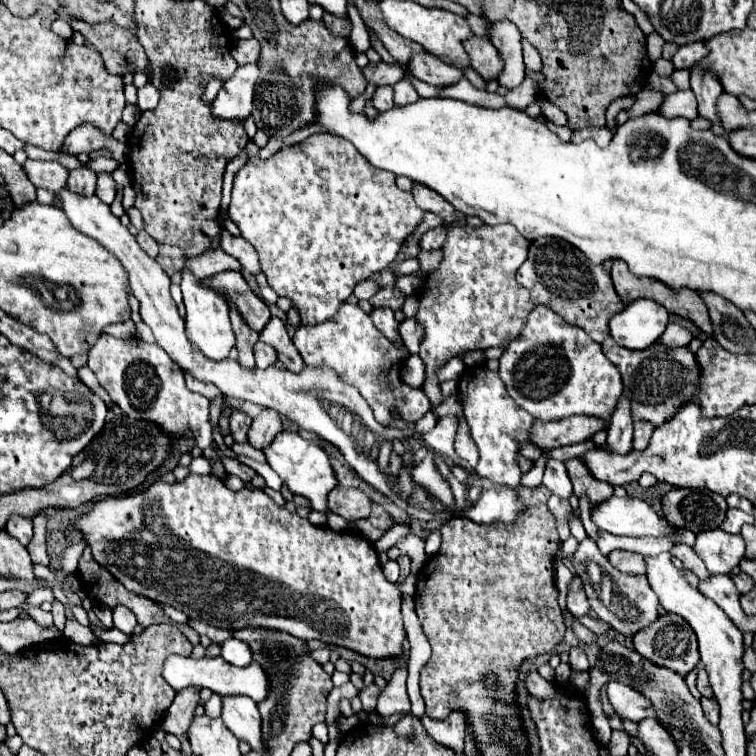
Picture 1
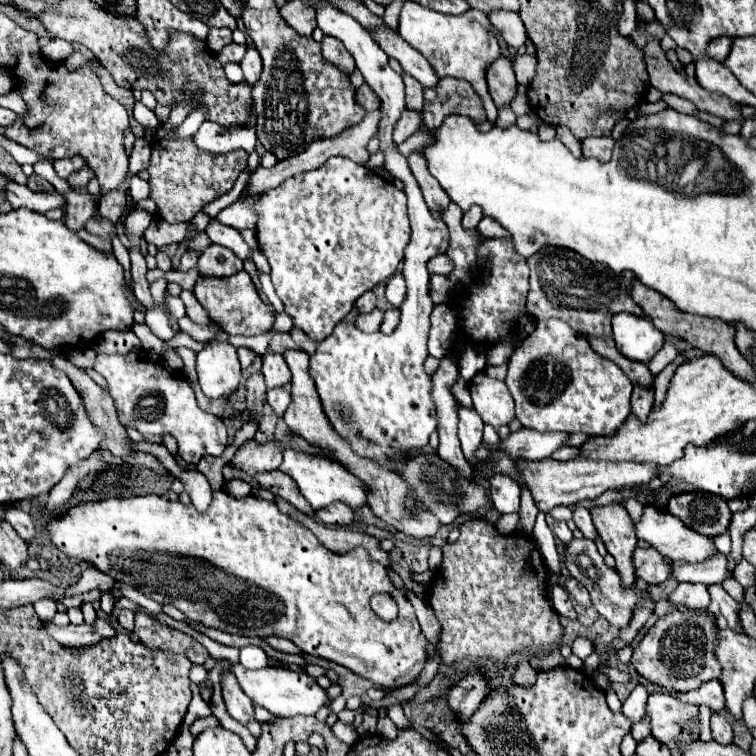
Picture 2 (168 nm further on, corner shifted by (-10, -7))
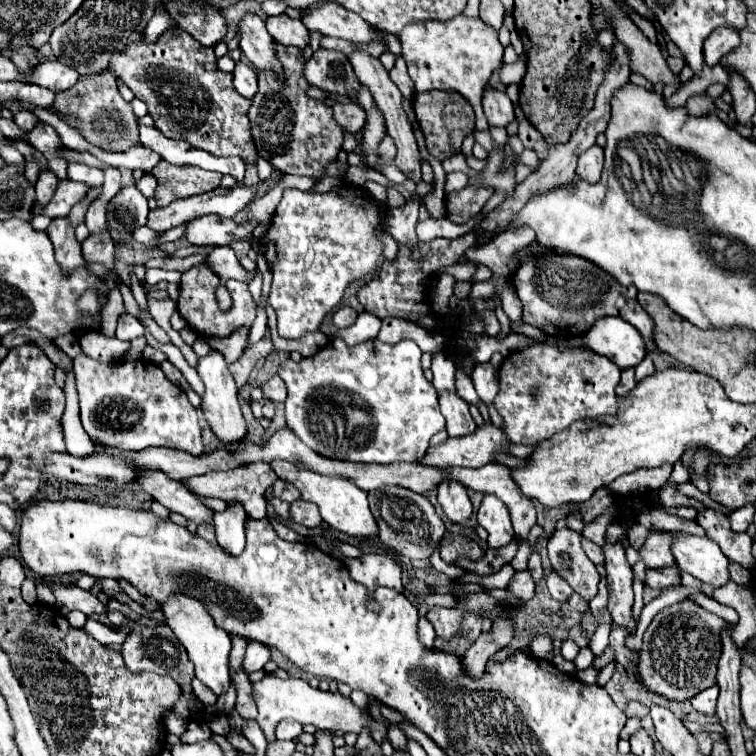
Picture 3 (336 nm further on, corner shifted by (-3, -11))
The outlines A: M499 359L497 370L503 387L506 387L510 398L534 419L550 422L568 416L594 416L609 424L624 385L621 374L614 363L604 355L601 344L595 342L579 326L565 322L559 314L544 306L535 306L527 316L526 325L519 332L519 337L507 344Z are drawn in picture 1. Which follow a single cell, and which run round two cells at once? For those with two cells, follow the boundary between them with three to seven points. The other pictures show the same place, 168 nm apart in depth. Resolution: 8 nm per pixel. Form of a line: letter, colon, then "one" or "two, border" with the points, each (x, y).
A: one

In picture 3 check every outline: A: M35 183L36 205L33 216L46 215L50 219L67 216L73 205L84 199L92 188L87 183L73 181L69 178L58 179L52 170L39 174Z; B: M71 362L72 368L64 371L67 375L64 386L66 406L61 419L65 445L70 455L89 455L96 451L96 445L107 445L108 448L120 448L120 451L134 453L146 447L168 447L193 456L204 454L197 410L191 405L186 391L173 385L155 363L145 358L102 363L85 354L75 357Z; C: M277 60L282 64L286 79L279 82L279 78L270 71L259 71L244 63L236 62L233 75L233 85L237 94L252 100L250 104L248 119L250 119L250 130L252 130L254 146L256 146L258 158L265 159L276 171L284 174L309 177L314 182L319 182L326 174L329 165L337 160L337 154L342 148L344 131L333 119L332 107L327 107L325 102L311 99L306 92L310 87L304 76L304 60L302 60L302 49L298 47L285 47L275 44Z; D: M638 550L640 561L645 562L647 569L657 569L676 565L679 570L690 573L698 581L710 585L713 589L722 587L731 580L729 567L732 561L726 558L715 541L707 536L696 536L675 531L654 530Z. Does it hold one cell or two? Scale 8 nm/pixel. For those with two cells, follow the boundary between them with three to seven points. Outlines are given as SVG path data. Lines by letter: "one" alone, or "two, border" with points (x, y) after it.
A: two, border (58, 179), (52, 196), (45, 206), (42, 207), (36, 204)
B: two, border (71, 368), (78, 399), (80, 424), (87, 437), (95, 445)
C: two, border (258, 72), (257, 90), (252, 99)
D: two, border (677, 533), (671, 543), (671, 551), (676, 564)

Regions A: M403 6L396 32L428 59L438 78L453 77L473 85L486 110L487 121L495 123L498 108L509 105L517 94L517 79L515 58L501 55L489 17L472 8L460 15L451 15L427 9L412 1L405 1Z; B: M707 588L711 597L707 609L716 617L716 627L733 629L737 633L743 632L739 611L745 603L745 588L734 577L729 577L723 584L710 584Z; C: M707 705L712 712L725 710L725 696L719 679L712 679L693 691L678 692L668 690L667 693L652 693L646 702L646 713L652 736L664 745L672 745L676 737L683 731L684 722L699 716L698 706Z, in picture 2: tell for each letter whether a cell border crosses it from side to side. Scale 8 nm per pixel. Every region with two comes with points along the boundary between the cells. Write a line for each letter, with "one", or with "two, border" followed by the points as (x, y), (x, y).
A: two, border (500, 53), (485, 69), (489, 95), (497, 108)
B: two, border (722, 584), (721, 586), (742, 605)
C: two, border (668, 694), (681, 702), (697, 706)

